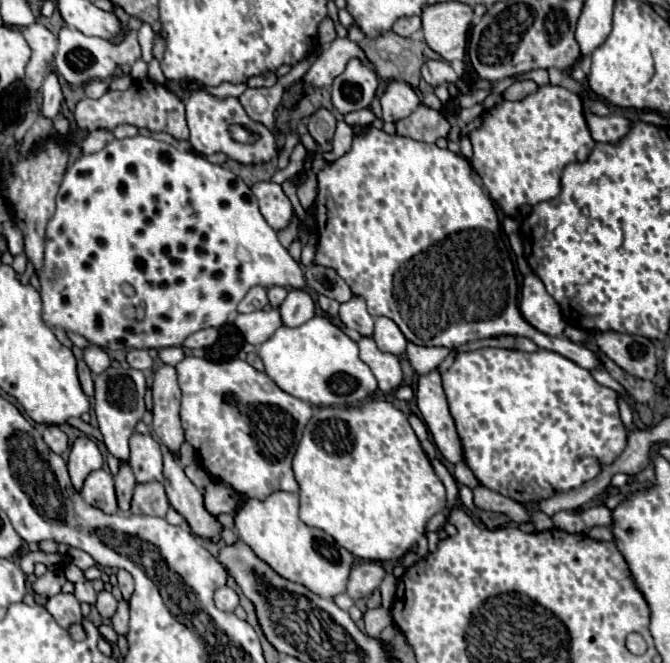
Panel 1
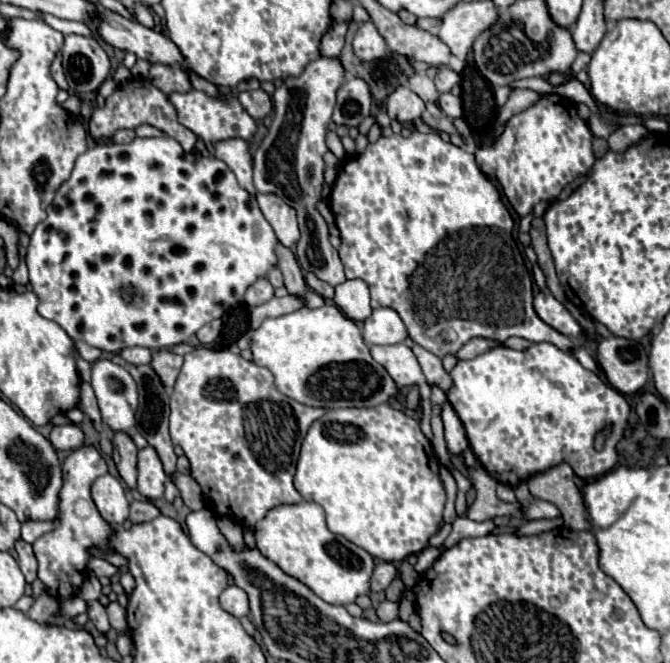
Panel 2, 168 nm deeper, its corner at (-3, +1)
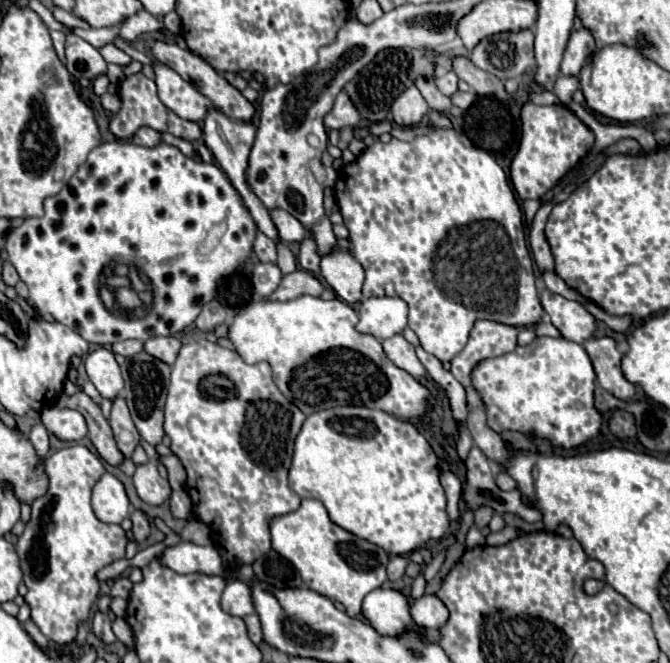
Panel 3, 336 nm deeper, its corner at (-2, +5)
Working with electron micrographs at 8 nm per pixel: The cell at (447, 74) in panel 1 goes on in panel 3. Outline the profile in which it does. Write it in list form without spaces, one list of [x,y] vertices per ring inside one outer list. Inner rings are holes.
[[[452,71],[436,77],[434,81],[436,81],[438,89],[440,89],[444,95],[454,95],[454,93],[458,91],[458,77],[456,77],[456,73],[452,73]]]

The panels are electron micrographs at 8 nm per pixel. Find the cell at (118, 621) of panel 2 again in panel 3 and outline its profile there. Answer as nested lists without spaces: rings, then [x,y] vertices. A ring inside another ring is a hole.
[[[116,617],[116,619],[112,621],[112,631],[114,631],[114,635],[116,635],[124,645],[132,645],[132,643],[134,643],[134,635],[132,635],[128,623],[126,623],[122,617]]]

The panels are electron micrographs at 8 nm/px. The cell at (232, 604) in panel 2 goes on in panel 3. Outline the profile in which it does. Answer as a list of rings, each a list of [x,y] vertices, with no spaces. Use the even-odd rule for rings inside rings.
[[[238,579],[230,581],[222,593],[222,609],[230,615],[236,615],[236,617],[244,617],[244,615],[254,613],[250,587]]]

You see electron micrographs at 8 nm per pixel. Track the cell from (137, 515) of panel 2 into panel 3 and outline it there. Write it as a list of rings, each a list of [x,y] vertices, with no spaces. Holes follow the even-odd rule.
[[[132,509],[130,513],[130,519],[132,519],[132,533],[136,537],[138,543],[142,543],[148,535],[150,535],[150,519],[144,511],[140,509]]]

